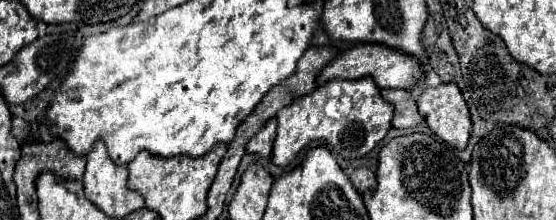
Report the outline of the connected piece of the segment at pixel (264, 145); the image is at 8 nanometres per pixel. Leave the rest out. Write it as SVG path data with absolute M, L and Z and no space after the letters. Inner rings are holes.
M271 117L271 119L263 125L263 129L259 129L259 131L249 139L247 151L259 153L261 157L269 157L269 155L271 155L271 149L273 149L273 141L275 141L275 129L277 129L277 119Z

